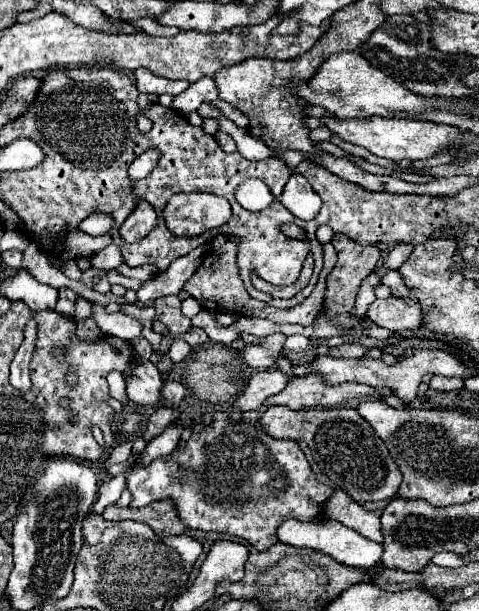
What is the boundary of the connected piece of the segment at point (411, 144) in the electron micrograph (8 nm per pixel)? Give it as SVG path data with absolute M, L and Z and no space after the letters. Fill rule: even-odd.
M326 114L320 118L322 126L326 126L332 134L340 136L342 140L362 146L368 152L388 158L392 162L400 162L404 158L408 160L428 160L436 156L440 150L444 150L450 142L460 140L460 130L446 124L434 124L434 122L418 122L418 120L392 120L392 118L368 118L368 120L344 120L336 118L332 114Z

